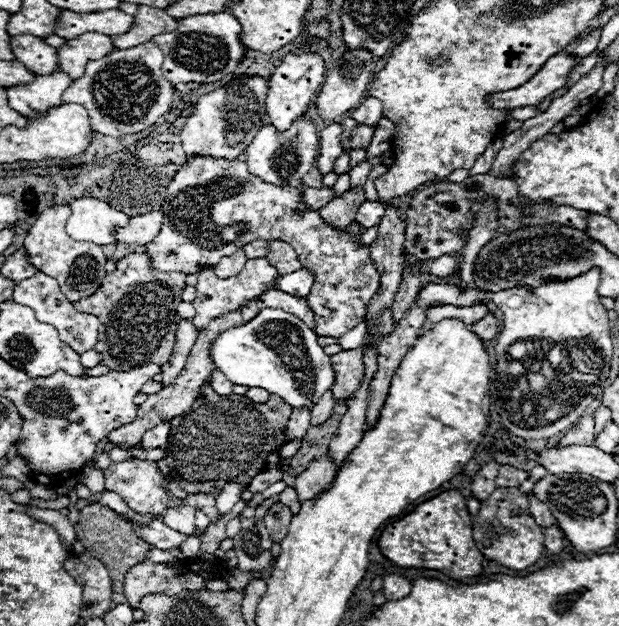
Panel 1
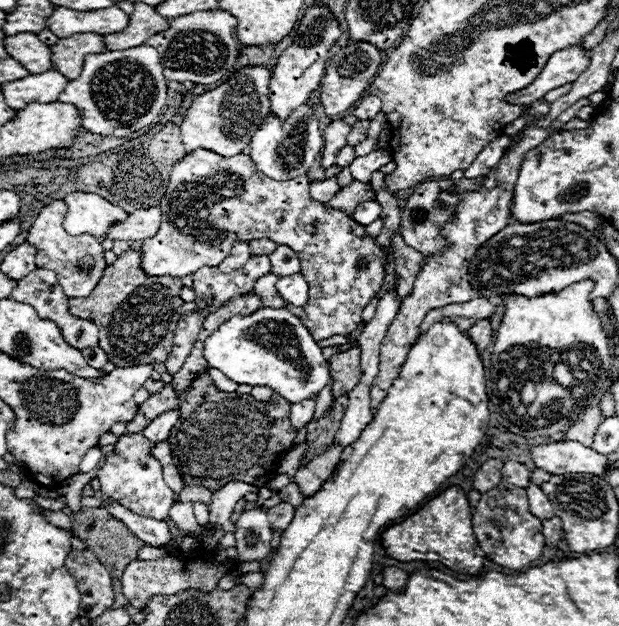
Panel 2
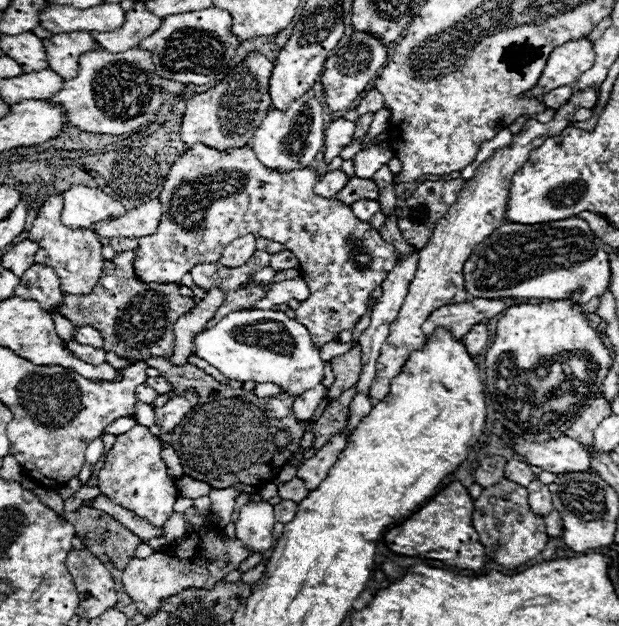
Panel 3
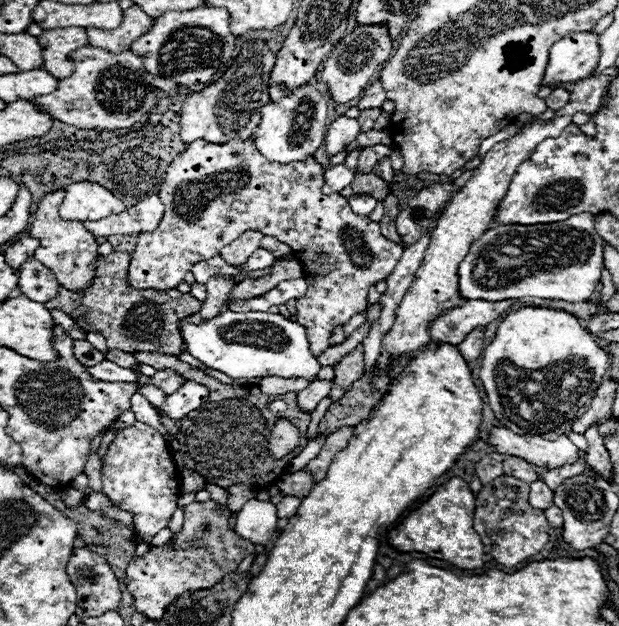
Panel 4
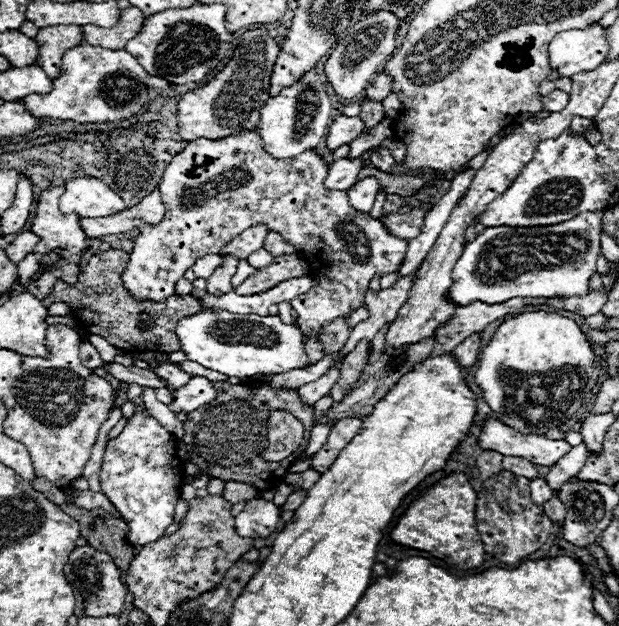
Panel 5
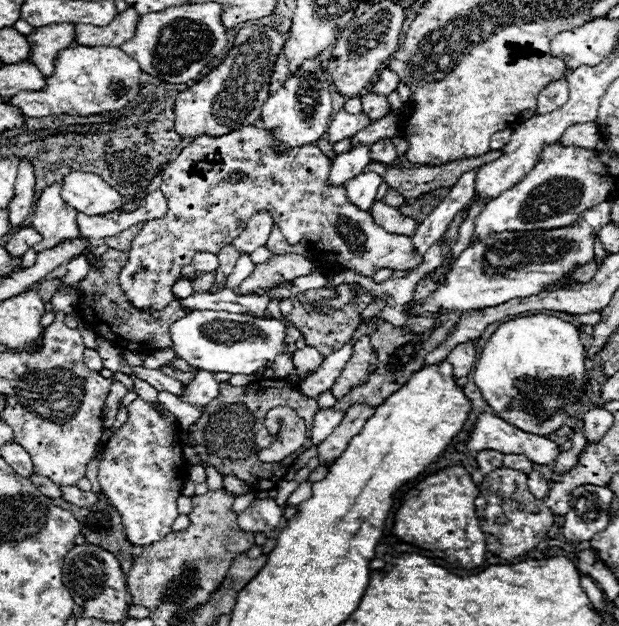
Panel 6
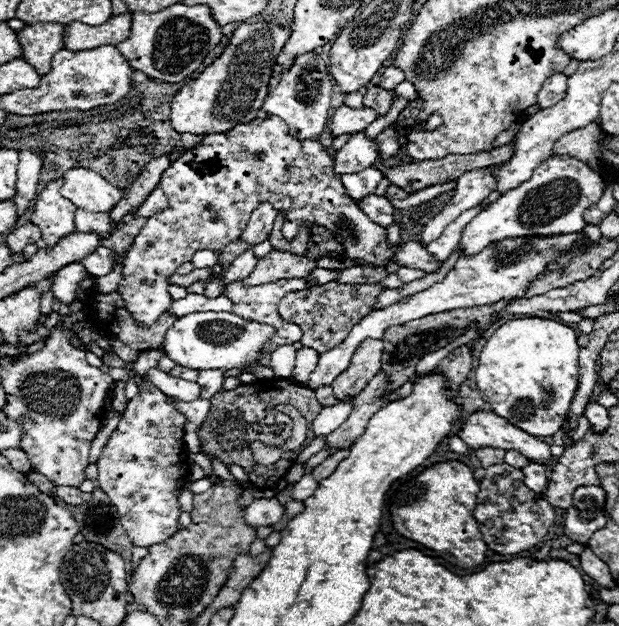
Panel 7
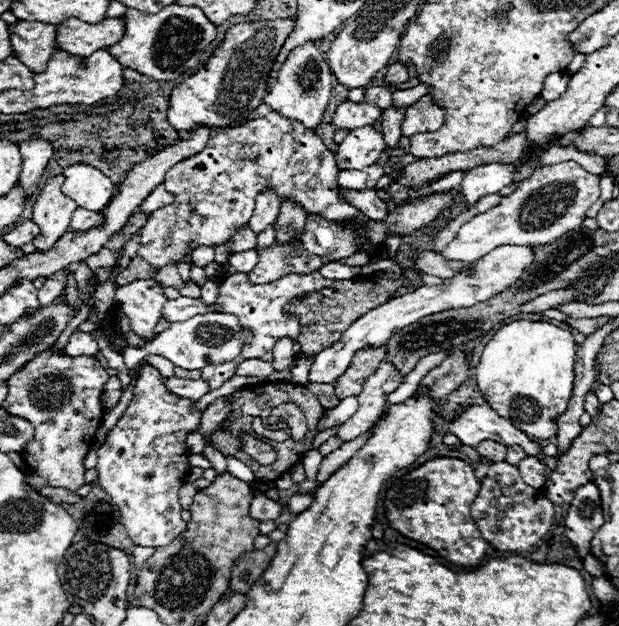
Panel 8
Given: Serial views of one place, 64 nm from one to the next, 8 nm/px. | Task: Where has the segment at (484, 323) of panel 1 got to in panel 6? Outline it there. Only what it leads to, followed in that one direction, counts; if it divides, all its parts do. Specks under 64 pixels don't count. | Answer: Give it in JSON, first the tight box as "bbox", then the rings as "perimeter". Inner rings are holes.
{"bbox":[446,342,476,380],"perimeter":[[[466,342],[466,344],[460,344],[456,346],[448,358],[446,358],[450,364],[452,364],[452,370],[454,370],[454,378],[460,380],[464,376],[470,374],[474,362],[476,362],[476,346],[474,342]]]}

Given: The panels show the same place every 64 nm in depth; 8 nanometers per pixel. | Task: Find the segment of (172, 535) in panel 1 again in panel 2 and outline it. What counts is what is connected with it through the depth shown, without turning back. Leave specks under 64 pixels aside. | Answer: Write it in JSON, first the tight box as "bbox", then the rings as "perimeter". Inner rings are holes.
{"bbox":[104,502,170,546],"perimeter":[[[112,502],[104,506],[116,520],[124,522],[126,528],[130,528],[130,532],[134,532],[134,536],[138,536],[142,542],[150,544],[150,546],[164,546],[170,540],[170,532],[166,522],[160,520],[150,520],[144,516],[136,516],[134,512],[130,512],[128,508]]]}

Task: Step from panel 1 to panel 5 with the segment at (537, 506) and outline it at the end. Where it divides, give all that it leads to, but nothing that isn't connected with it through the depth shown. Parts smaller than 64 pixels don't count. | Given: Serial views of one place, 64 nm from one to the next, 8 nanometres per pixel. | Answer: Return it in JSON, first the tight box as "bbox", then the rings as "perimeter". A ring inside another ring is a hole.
{"bbox":[530,478,552,504],"perimeter":[[[534,478],[534,480],[530,480],[530,498],[536,502],[536,504],[544,504],[546,500],[550,500],[550,496],[552,496],[552,490],[550,490],[550,486],[546,484],[546,480],[544,478]]]}

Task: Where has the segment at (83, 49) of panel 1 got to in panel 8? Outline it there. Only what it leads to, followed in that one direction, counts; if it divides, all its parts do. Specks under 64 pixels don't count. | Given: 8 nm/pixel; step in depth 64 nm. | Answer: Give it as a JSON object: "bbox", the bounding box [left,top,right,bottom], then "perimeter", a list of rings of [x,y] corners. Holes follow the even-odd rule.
{"bbox":[8,20,56,72],"perimeter":[[[18,20],[8,26],[10,42],[14,56],[22,60],[32,72],[42,72],[56,52],[56,26],[54,24],[26,24],[26,20]]]}

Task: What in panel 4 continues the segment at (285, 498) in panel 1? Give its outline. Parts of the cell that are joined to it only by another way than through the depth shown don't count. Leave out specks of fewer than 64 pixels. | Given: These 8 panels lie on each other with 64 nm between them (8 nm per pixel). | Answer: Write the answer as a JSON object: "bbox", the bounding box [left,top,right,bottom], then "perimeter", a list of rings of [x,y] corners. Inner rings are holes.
{"bbox":[278,470,314,498],"perimeter":[[[300,470],[296,474],[284,474],[280,480],[278,480],[278,488],[286,494],[286,496],[298,496],[298,498],[304,498],[308,496],[308,492],[312,490],[314,486],[314,478]]]}

